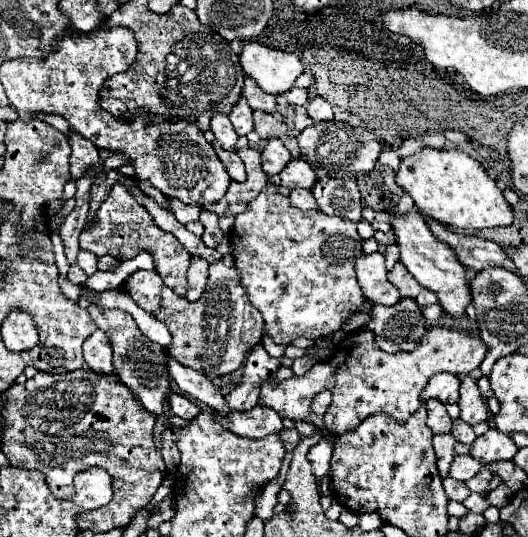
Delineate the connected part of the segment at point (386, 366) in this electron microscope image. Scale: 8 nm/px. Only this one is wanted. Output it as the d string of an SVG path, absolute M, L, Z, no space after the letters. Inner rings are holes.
M433 327L421 339L421 345L411 353L385 353L377 347L371 331L359 329L347 333L329 355L327 361L313 365L305 375L291 377L281 383L263 381L259 405L275 409L281 417L293 421L307 421L311 415L311 405L317 393L329 389L333 401L325 413L325 429L333 435L355 429L365 417L373 413L385 413L405 423L421 405L423 387L435 373L469 373L477 369L485 357L485 343L479 337L457 329Z

